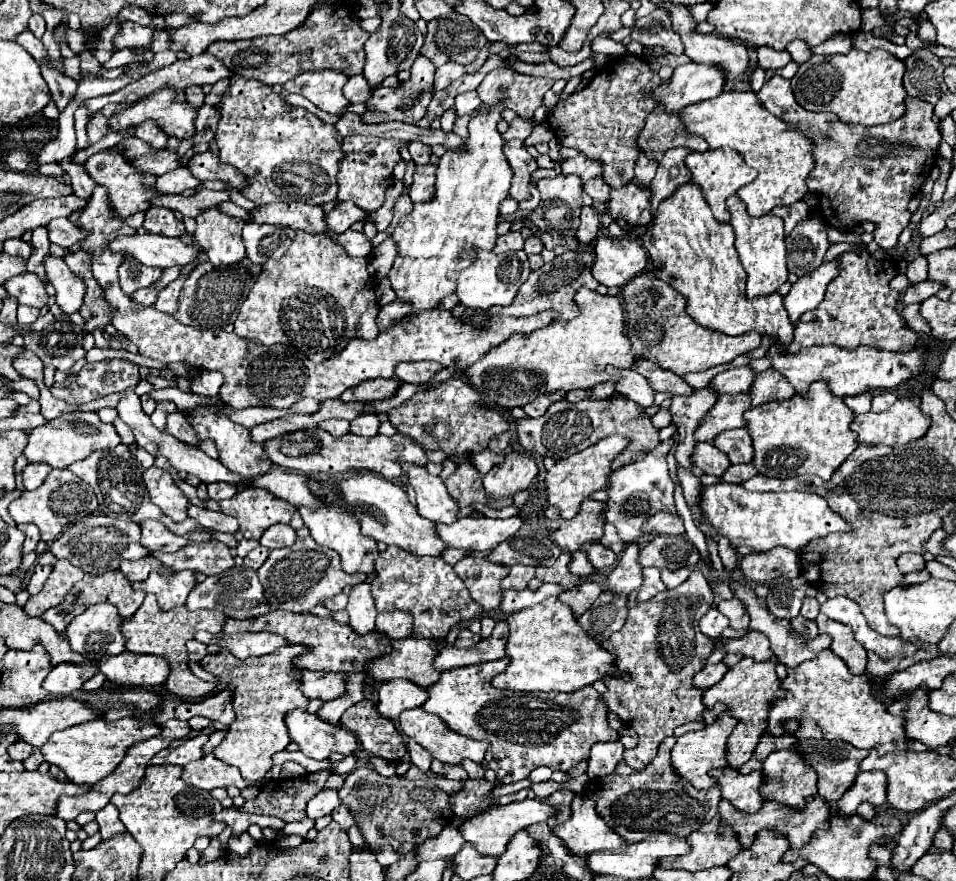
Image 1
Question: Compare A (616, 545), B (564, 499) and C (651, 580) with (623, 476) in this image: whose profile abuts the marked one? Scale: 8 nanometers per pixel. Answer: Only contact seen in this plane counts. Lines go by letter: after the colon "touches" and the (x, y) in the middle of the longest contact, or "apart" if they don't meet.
A: touches (617, 532)
B: touches (606, 480)
C: apart

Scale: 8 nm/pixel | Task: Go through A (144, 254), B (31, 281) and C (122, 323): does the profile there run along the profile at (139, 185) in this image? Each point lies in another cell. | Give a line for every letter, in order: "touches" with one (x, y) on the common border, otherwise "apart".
A: apart
B: apart
C: touches (109, 203)

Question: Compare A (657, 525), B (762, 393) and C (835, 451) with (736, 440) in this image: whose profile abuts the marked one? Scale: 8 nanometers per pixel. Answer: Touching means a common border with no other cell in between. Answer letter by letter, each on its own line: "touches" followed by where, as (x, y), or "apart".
A: apart
B: apart
C: touches (751, 442)

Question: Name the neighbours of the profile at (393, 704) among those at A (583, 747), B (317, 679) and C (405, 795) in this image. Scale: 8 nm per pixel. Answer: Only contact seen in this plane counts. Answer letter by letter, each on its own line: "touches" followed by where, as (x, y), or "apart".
A: touches (426, 698)
B: apart
C: apart

